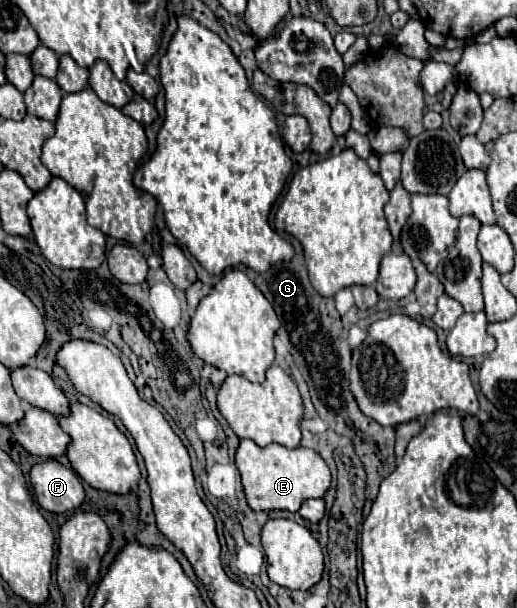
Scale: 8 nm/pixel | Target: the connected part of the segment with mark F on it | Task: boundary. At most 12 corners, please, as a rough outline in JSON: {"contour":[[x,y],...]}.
{"contour":[[55,459],[35,463],[29,479],[51,513],[85,499],[79,475]]}

